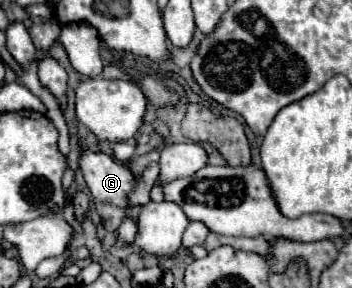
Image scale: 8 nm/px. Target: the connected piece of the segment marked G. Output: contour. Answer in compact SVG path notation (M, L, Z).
M81 151L79 153L79 169L85 177L85 183L93 195L93 201L95 201L95 207L97 207L97 213L101 215L101 219L105 219L105 225L107 227L119 227L121 221L125 217L131 217L135 223L139 219L139 213L141 213L141 205L129 205L129 197L135 193L139 181L137 177L133 175L131 167L127 163L121 163L117 161L113 155L107 155L103 151Z

